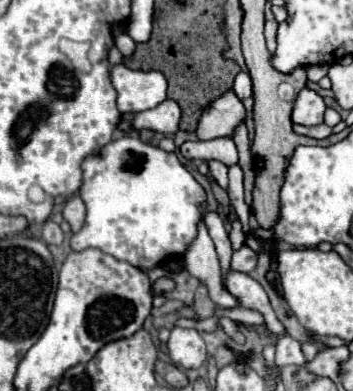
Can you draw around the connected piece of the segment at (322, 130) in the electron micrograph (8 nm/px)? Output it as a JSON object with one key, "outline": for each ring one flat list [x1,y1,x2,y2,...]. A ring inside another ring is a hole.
{"outline":[[325,123,321,125,315,125,315,127,303,127,303,125,295,125,293,131,297,135,307,135,307,137,313,137,313,139,327,139,331,135,331,127,327,127]]}

